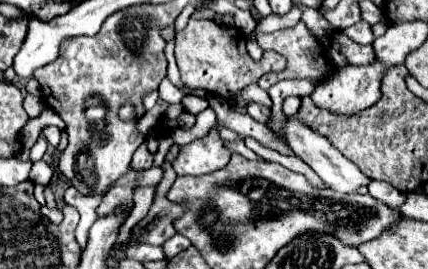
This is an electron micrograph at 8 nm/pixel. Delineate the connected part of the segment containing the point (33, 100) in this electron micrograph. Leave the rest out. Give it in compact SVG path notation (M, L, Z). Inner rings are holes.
M27 94L27 96L25 96L25 110L29 112L29 118L37 118L37 116L41 116L41 112L45 110L45 104L43 104L41 98Z

